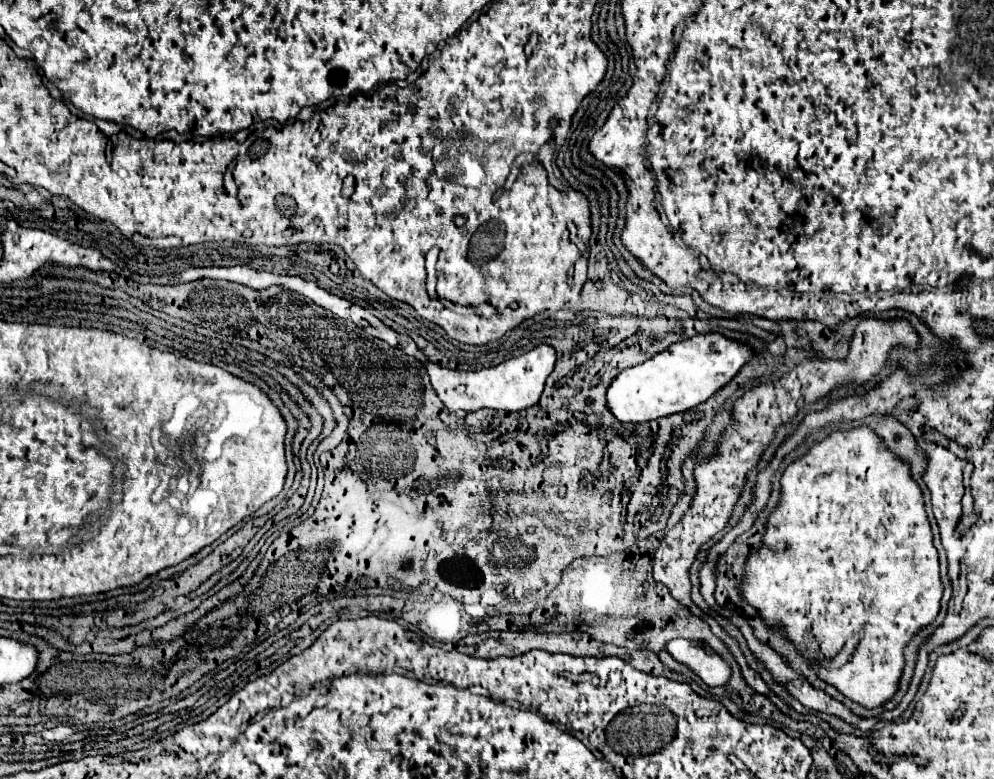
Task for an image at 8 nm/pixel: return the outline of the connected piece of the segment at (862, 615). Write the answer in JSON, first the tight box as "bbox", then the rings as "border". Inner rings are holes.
{"bbox":[738,426,942,708],"border":[[[860,426],[860,428],[850,428],[850,430],[834,430],[832,434],[828,434],[822,442],[816,442],[804,456],[796,458],[794,462],[788,464],[788,468],[784,470],[782,478],[780,478],[780,502],[774,508],[774,512],[766,518],[766,528],[762,534],[762,544],[756,552],[752,552],[746,560],[744,566],[744,574],[740,578],[738,584],[740,596],[742,600],[758,610],[758,616],[770,626],[780,626],[782,628],[782,636],[786,640],[792,642],[792,646],[798,652],[806,650],[814,650],[810,640],[816,640],[820,646],[818,650],[822,652],[822,662],[810,662],[812,670],[816,672],[816,676],[820,680],[824,680],[826,684],[838,688],[838,692],[842,692],[846,698],[850,698],[852,702],[862,704],[864,708],[878,708],[882,704],[886,704],[896,692],[898,692],[898,682],[904,670],[904,648],[908,646],[908,642],[916,636],[918,630],[922,630],[924,626],[932,624],[940,612],[940,600],[942,600],[942,580],[940,580],[940,564],[938,564],[938,552],[932,544],[932,532],[930,532],[930,522],[924,510],[924,500],[922,500],[922,490],[920,486],[912,480],[910,474],[910,464],[906,464],[902,458],[898,458],[892,450],[888,450],[882,444],[882,438],[868,426]],[[854,634],[864,634],[862,642],[858,644],[856,652],[852,654],[852,658],[840,666],[840,668],[830,668],[828,662],[842,652],[844,644],[848,642],[848,638],[852,638]]]}

